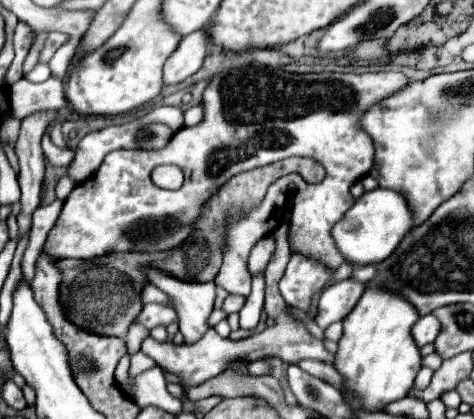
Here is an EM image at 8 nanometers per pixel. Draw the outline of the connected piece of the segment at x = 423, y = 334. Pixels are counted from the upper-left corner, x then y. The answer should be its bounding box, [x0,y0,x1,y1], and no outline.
[412,314,440,348]

